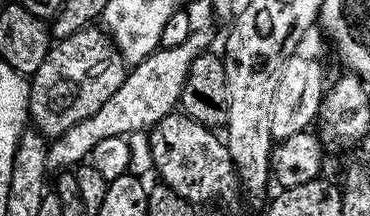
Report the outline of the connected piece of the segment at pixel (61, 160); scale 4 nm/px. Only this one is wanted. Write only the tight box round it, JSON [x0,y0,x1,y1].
[46,28,213,172]

